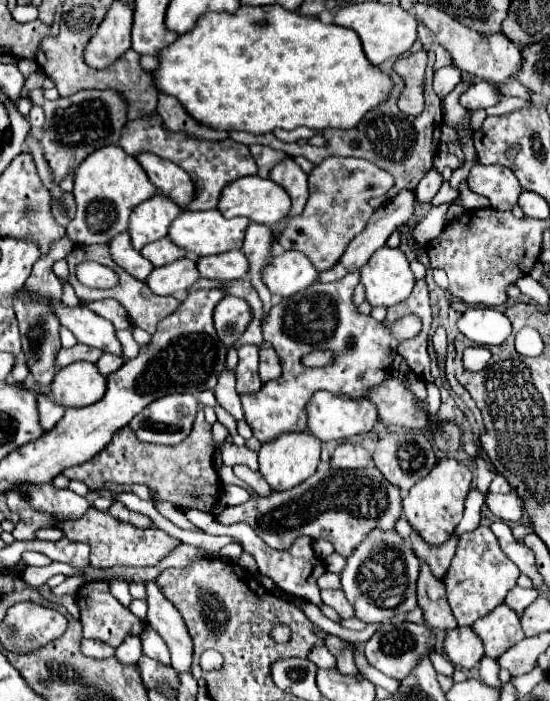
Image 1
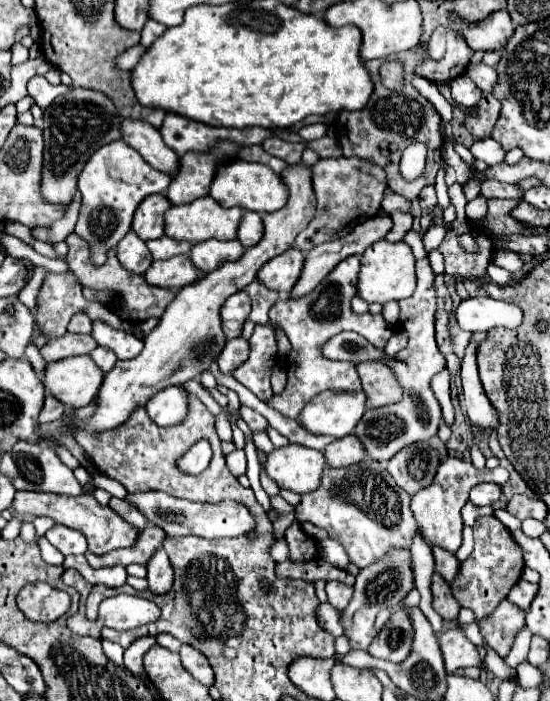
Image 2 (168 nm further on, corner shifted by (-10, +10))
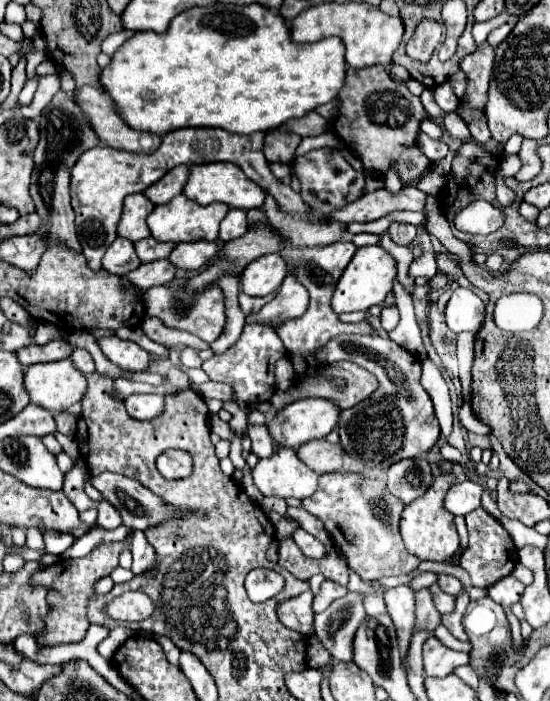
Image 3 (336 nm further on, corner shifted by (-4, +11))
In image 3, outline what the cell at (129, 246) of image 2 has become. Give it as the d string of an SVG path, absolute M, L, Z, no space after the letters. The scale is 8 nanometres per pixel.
M118 236L106 250L102 258L102 268L112 274L126 276L126 272L132 272L136 266L140 266L140 258L136 256L134 244L128 238Z

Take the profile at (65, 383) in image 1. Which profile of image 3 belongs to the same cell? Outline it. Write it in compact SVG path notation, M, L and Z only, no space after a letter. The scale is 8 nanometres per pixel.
M70 358L28 366L24 372L24 386L30 400L50 412L62 412L80 402L88 390L86 376Z

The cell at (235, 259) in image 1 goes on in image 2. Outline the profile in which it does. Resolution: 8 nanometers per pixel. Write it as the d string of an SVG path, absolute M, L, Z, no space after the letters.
M210 239L210 241L202 241L202 243L194 245L190 251L190 259L196 269L210 273L226 261L236 261L242 253L244 253L244 247L238 245L236 239L232 239L232 241Z

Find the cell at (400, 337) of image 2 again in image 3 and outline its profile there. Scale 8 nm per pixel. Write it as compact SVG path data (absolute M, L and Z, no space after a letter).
M396 282L394 294L396 294L396 306L400 310L400 322L398 322L398 326L392 332L388 332L388 338L392 342L404 346L406 350L410 350L420 360L424 360L426 358L426 350L424 350L424 344L422 344L420 328L416 324L412 298L410 298L410 294L406 294L406 290L400 286L400 282Z

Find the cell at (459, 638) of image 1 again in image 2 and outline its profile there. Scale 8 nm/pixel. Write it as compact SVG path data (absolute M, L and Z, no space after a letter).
M460 629L446 631L438 637L440 651L444 657L446 673L454 673L456 669L464 669L470 665L480 665L482 657L478 655L478 647L470 643Z

